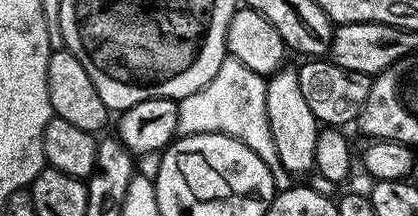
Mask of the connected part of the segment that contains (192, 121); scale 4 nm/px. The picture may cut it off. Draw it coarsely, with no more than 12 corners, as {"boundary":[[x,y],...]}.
{"boundary":[[226,58],[177,100],[178,135],[227,135],[291,186],[268,125],[266,79]]}

